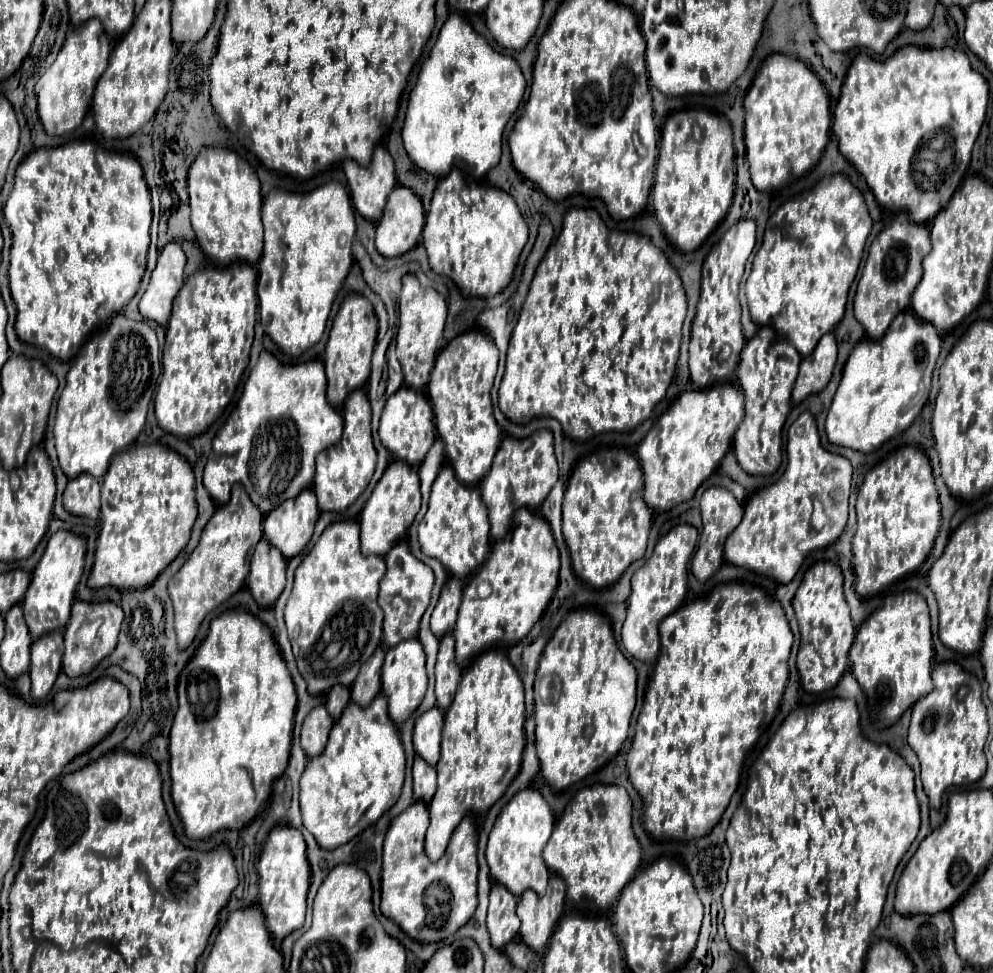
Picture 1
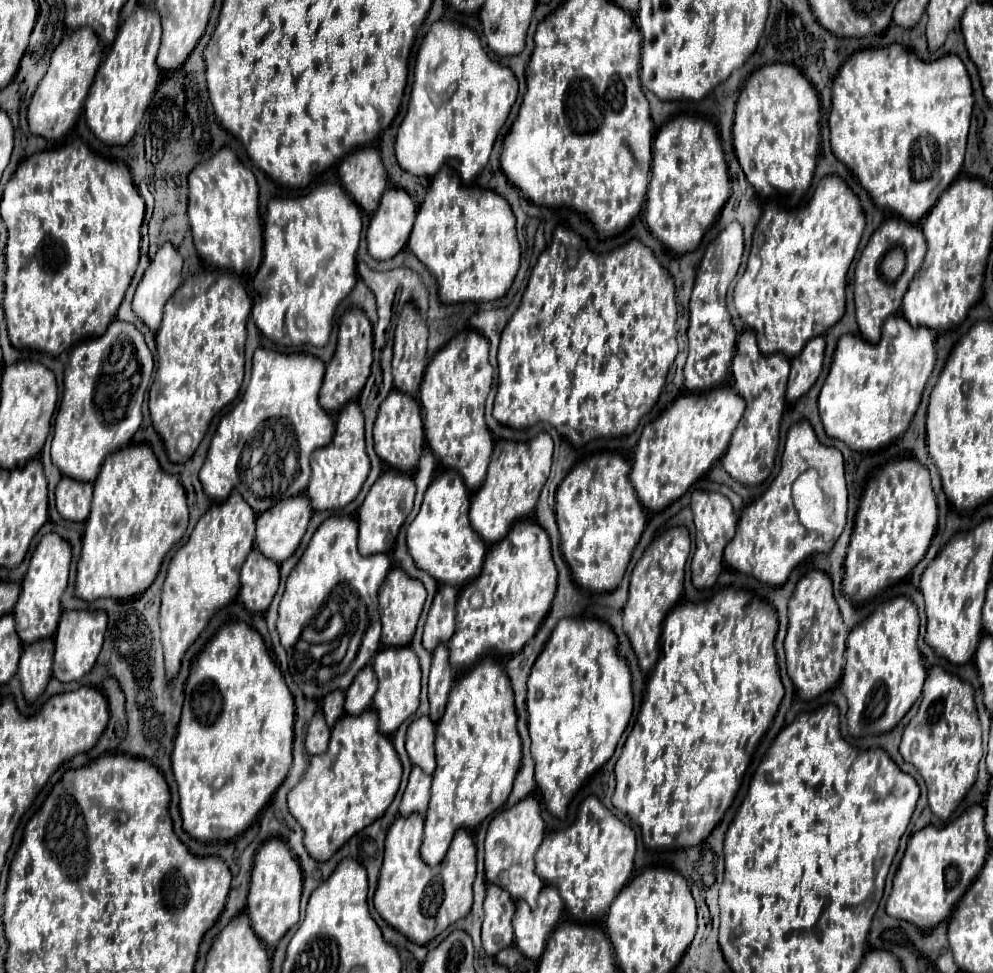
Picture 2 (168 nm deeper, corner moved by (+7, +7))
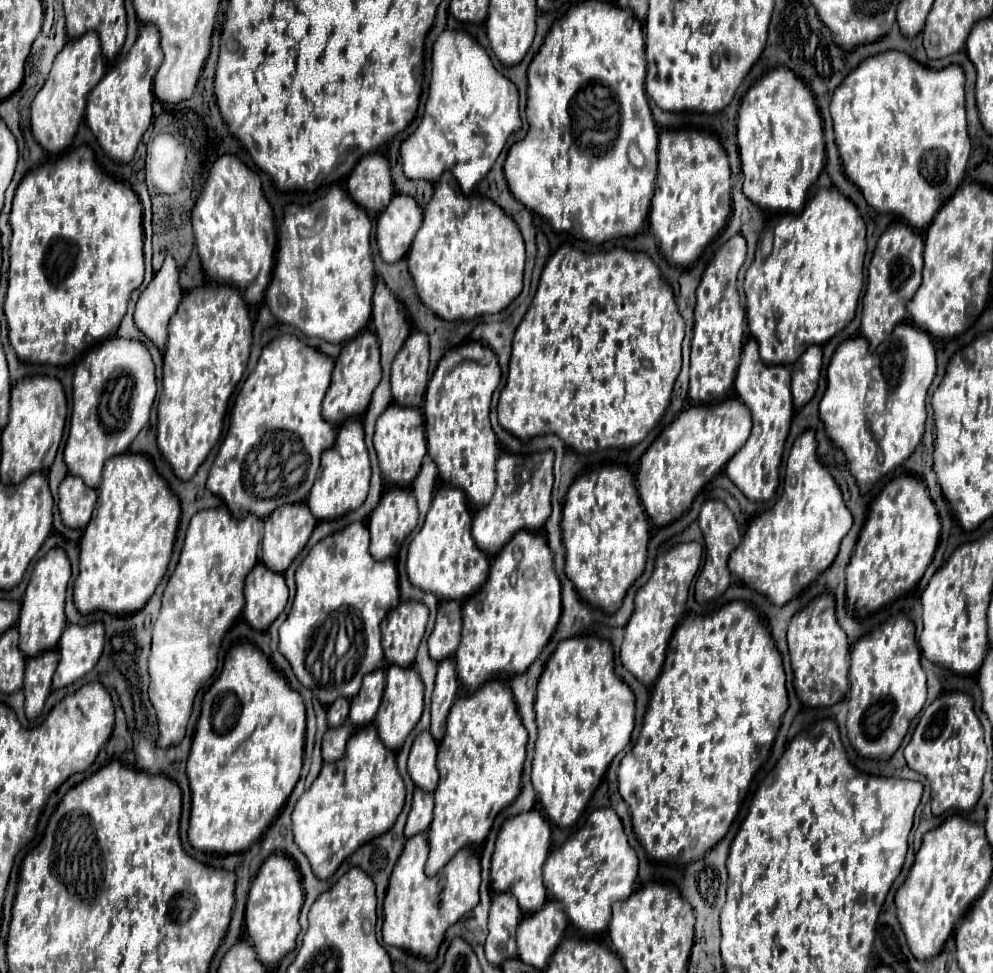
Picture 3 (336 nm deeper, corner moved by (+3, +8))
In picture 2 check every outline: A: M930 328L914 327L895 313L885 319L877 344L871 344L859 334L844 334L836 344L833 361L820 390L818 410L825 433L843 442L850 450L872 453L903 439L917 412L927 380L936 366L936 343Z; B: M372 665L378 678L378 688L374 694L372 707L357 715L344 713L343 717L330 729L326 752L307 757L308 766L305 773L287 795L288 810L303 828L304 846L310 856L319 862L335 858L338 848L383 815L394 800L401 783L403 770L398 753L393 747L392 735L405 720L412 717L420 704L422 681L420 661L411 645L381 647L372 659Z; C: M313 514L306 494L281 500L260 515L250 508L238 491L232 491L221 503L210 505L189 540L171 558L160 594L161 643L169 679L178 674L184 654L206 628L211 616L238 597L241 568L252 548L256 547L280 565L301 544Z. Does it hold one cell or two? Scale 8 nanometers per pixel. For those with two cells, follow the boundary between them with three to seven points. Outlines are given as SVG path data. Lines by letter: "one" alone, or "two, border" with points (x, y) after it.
A: one
B: two, border (371, 708), (376, 711), (379, 729), (391, 737)
C: two, border (258, 515), (255, 519), (254, 546)

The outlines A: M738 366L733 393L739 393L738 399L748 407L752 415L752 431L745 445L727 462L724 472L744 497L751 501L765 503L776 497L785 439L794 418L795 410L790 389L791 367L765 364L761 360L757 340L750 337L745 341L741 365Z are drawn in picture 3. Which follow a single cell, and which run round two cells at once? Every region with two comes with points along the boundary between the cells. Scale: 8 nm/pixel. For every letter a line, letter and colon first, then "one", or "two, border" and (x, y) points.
A: one

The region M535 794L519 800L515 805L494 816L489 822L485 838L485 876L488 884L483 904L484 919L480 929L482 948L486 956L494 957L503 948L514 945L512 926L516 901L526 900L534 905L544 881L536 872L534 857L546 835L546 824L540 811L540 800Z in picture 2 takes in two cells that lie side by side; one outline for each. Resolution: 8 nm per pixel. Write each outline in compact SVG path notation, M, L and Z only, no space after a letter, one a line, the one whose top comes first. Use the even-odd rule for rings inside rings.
M535 794L519 800L515 805L494 816L489 822L485 838L485 876L493 884L509 892L513 901L526 900L534 905L544 881L536 872L534 857L546 835L546 824L540 811L540 800Z
M488 884L486 893L480 939L486 956L494 957L503 948L514 945L512 919L516 901L509 892L493 884Z

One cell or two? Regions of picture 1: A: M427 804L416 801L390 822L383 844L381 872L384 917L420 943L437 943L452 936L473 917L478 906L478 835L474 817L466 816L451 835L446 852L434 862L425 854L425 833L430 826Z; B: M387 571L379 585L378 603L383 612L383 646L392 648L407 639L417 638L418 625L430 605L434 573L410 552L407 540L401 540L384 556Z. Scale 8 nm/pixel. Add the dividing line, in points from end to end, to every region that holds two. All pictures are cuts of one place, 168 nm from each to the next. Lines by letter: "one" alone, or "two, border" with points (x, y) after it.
A: one
B: one

